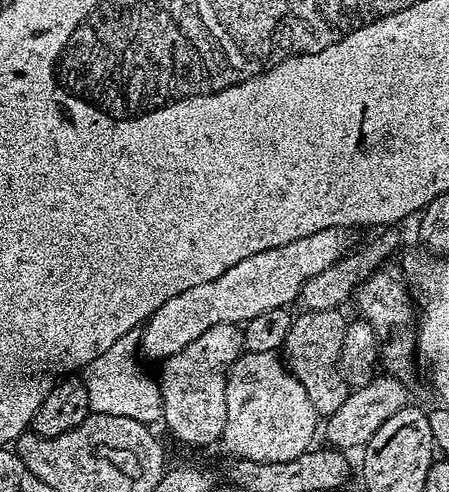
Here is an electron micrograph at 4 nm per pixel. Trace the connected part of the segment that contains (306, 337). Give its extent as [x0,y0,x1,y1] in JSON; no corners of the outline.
[282,310,349,417]

